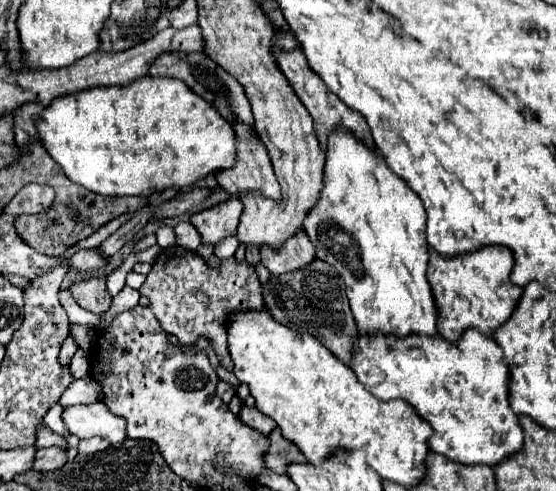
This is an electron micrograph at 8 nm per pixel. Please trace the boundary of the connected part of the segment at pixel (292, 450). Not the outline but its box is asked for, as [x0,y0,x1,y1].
[266,427,306,475]

